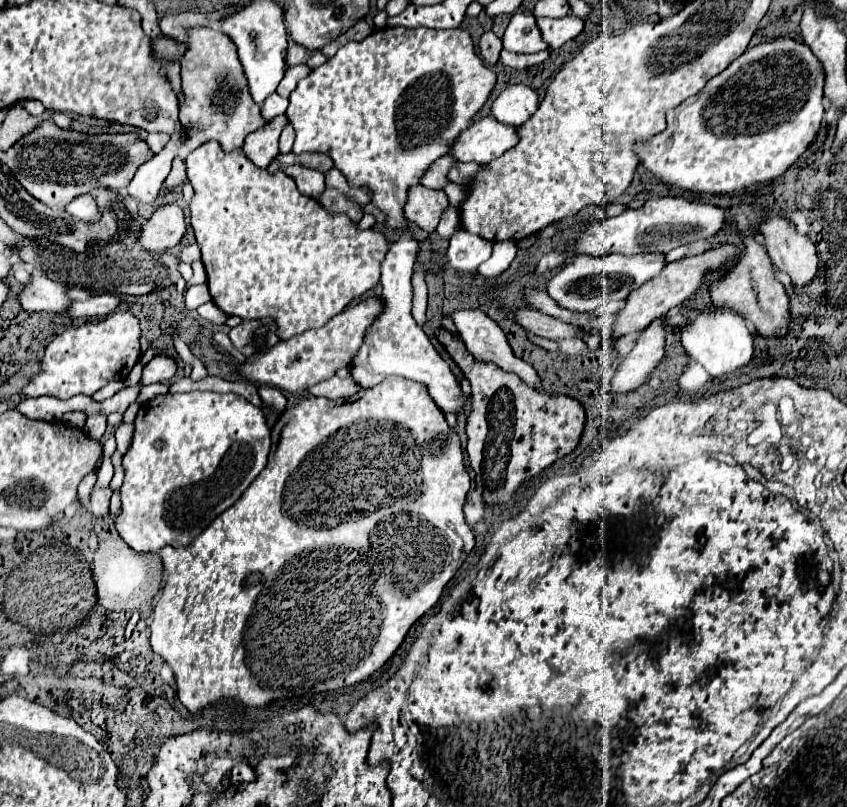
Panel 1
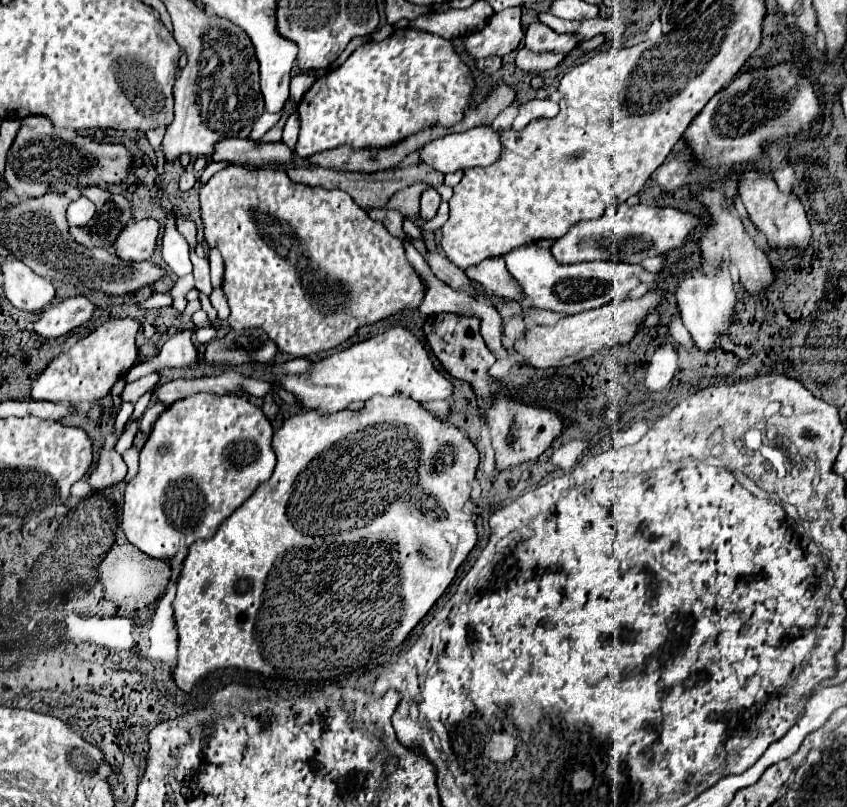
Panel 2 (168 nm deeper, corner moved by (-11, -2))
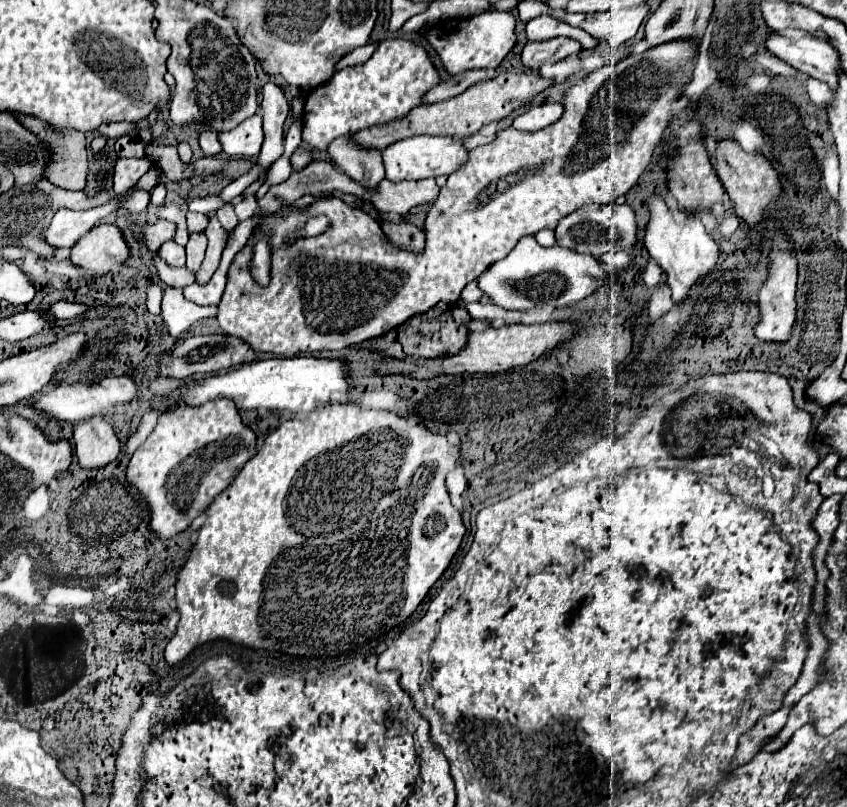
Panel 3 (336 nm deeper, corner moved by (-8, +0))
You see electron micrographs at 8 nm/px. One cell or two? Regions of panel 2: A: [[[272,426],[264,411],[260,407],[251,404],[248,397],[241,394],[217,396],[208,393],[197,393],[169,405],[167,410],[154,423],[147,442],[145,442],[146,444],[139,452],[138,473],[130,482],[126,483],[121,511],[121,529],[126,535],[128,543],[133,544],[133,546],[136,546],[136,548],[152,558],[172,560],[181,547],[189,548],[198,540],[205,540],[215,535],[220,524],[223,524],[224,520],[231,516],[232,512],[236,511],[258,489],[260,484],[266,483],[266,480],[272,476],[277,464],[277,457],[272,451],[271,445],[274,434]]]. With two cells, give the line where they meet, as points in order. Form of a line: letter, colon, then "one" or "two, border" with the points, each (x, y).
A: one

